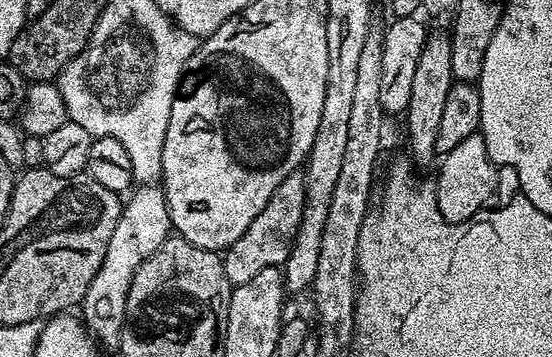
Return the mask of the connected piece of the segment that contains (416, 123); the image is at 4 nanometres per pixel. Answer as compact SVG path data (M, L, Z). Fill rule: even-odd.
M431 32L420 51L420 63L416 63L416 75L412 78L412 95L404 114L406 133L410 136L409 160L415 166L430 165L436 161L436 131L440 131L440 118L448 91L456 84L452 75L452 47L450 38L444 32ZM418 164L418 165L417 165Z

